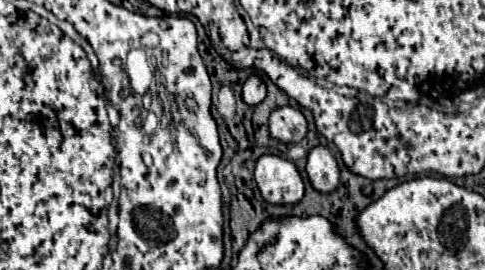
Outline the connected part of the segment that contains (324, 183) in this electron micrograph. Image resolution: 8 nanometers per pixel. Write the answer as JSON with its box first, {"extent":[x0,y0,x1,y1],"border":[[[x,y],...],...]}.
{"extent":[307,145,339,193],"border":[[[317,145],[307,155],[307,175],[315,189],[331,193],[339,185],[339,165],[335,155],[325,145]]]}

